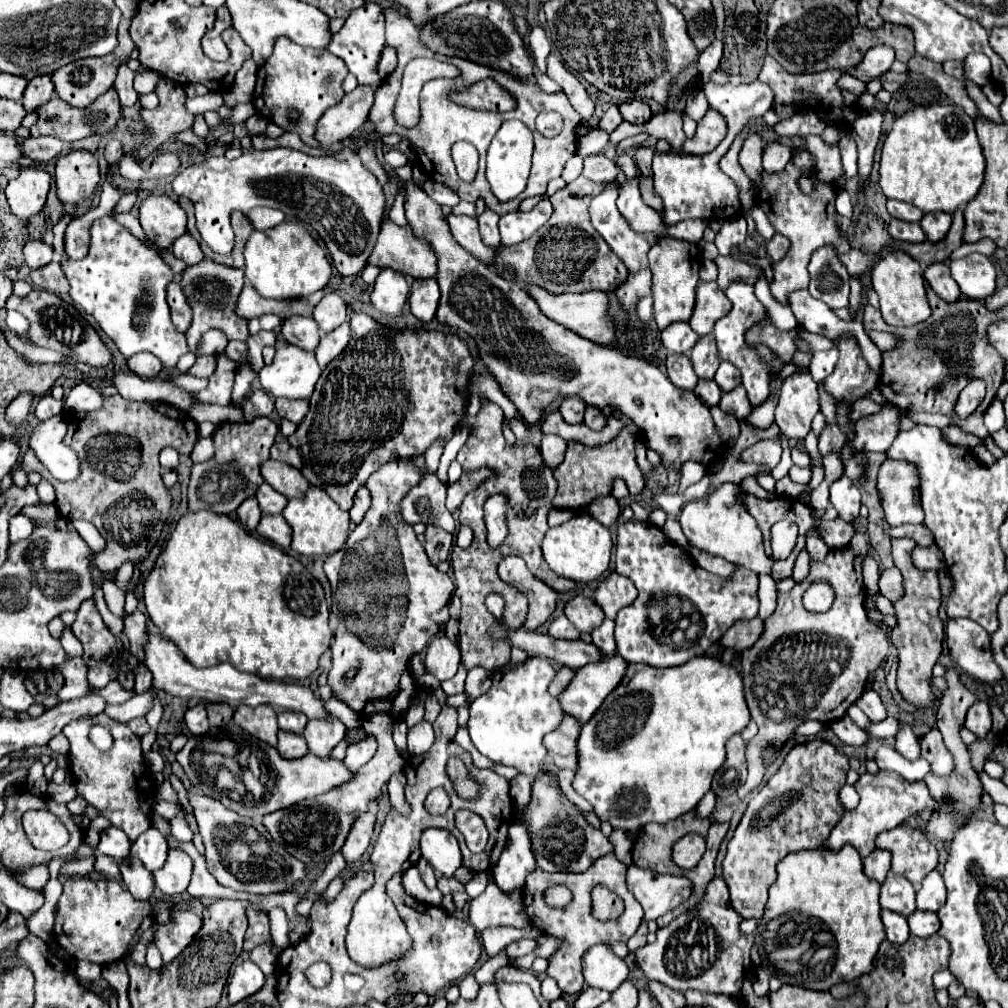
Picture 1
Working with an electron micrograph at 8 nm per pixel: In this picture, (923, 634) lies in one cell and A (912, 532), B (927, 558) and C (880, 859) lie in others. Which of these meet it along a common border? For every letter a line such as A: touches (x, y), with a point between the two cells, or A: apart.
A: touches (906, 537)
B: touches (915, 566)
C: apart

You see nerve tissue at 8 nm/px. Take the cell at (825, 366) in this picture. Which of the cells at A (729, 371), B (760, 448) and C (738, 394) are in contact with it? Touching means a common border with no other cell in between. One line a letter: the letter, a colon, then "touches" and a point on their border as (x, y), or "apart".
A: apart
B: apart
C: apart

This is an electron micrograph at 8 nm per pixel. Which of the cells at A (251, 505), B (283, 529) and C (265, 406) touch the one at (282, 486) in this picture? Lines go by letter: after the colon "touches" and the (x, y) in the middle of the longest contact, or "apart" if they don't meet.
A: apart
B: apart
C: apart

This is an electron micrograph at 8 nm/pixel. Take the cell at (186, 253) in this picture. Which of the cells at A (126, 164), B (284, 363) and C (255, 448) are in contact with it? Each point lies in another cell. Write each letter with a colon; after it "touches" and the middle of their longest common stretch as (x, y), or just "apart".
A: apart
B: apart
C: apart

